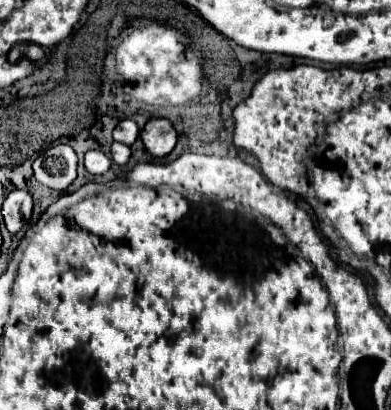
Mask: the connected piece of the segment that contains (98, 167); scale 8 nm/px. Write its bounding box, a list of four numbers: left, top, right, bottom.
[85,151,111,175]

